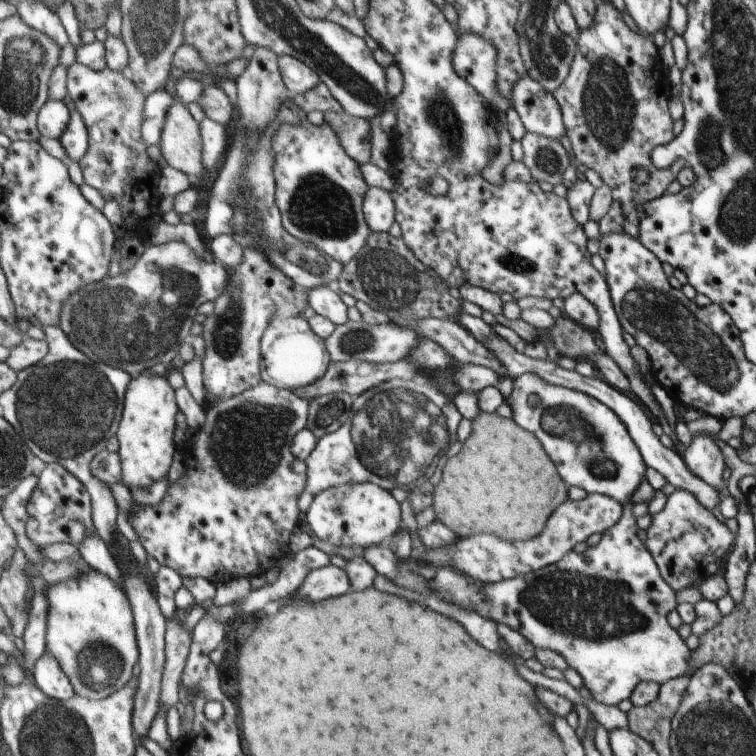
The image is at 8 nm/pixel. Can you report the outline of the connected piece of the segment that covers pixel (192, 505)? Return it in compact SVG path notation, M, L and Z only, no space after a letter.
M260 381L254 388L249 388L239 395L222 400L215 399L215 404L207 402L205 406L206 420L199 428L197 434L192 436L192 444L195 450L195 460L197 465L194 468L184 468L182 476L177 483L167 488L167 493L158 504L139 506L136 505L129 514L129 522L134 528L138 540L144 546L149 558L154 557L162 567L176 570L181 577L205 578L210 583L214 583L228 578L228 576L253 577L264 575L268 569L276 566L280 560L288 553L288 544L292 530L298 524L303 523L301 510L299 507L299 496L305 489L307 483L307 466L304 461L297 459L291 451L291 444L294 435L306 428L309 402L306 399L296 396L288 389L277 389L266 381Z

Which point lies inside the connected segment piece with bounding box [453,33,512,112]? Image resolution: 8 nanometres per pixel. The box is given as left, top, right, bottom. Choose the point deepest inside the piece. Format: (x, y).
(474, 58)

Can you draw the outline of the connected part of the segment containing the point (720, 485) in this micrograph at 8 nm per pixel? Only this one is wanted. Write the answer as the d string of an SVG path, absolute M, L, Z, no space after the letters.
M704 434L696 435L681 456L692 474L717 488L719 492L729 494L727 482L722 475L726 468L725 458L713 437Z

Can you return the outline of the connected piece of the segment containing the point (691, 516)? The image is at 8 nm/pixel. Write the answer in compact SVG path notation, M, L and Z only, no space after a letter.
M676 489L667 500L663 510L651 517L651 525L647 528L646 548L651 552L660 574L664 580L675 590L691 586L700 586L702 580L706 578L706 566L717 564L726 552L730 552L733 547L736 535L724 524L724 520L718 513L709 511L702 506L698 499L691 493L682 489Z

